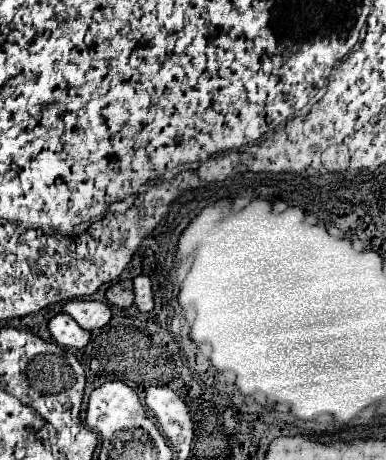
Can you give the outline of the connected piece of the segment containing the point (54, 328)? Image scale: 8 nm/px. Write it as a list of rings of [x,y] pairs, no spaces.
[[[59,313],[49,321],[49,331],[61,347],[73,347],[73,349],[83,349],[91,341],[91,331],[81,329],[79,323],[67,315]]]

